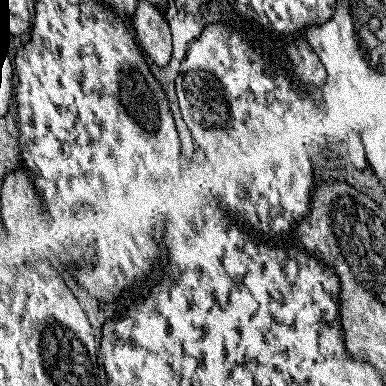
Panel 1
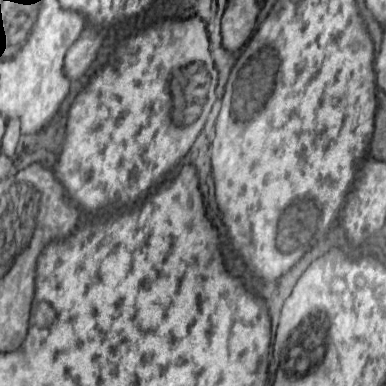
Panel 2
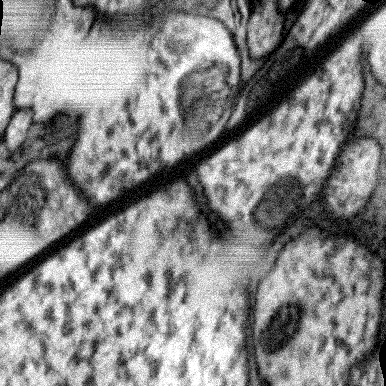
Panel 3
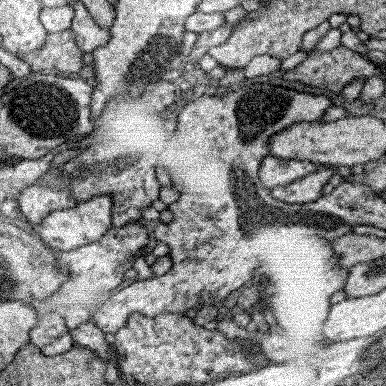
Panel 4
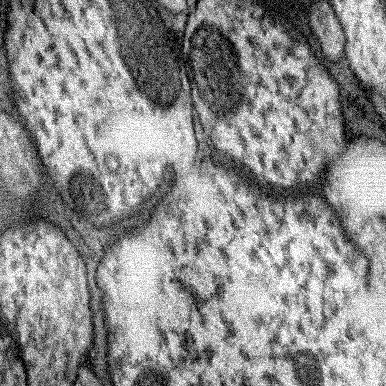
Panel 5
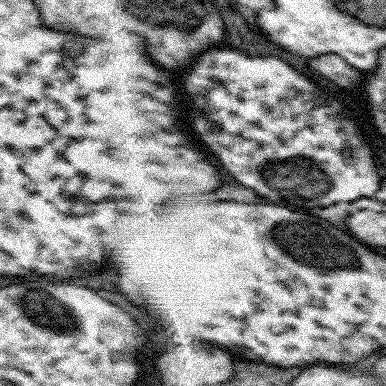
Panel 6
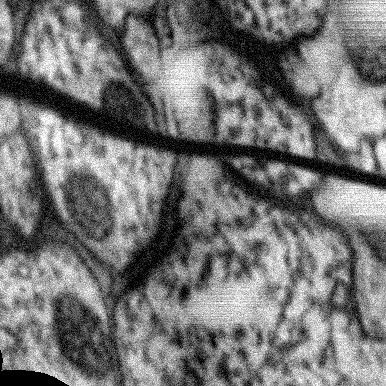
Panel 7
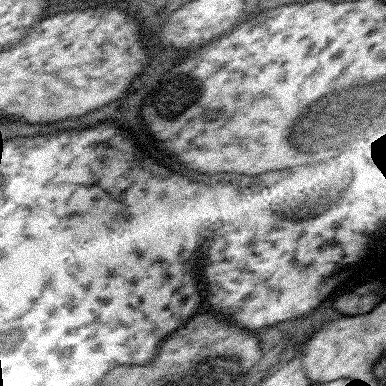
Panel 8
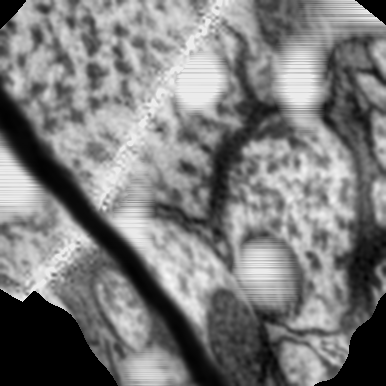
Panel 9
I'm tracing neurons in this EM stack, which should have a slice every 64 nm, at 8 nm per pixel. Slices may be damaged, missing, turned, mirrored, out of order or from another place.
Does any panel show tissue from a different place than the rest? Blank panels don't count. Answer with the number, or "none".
4

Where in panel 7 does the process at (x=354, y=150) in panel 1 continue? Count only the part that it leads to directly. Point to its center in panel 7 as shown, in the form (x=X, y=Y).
(x=368, y=161)

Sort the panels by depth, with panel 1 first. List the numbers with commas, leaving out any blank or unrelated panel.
1, 7, 2, 6, 3, 9, 8, 5

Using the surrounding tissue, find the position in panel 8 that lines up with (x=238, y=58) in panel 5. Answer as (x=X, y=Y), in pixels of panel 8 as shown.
(x=330, y=214)

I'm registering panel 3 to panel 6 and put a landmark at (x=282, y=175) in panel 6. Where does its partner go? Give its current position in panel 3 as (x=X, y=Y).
(x=201, y=119)

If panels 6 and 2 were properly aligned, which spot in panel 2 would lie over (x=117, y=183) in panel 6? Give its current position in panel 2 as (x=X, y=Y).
(x=175, y=272)

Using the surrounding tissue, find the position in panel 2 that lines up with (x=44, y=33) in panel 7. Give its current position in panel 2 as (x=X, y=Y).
(x=336, y=4)

